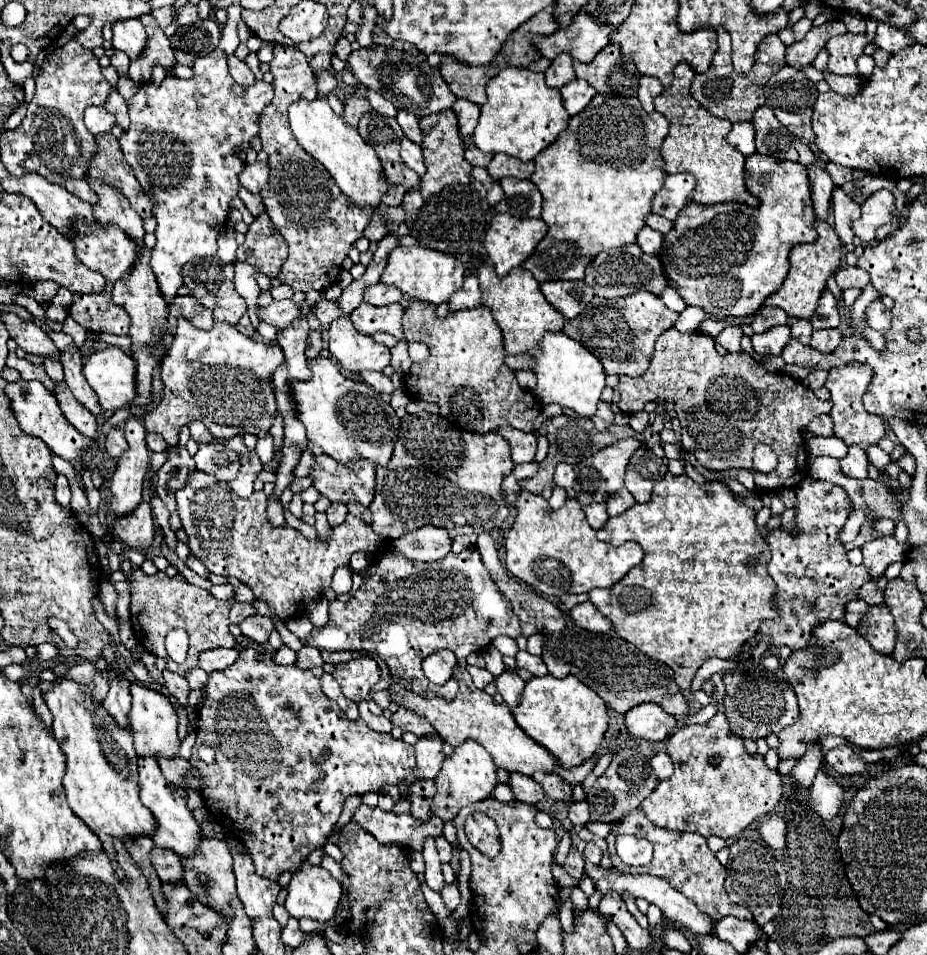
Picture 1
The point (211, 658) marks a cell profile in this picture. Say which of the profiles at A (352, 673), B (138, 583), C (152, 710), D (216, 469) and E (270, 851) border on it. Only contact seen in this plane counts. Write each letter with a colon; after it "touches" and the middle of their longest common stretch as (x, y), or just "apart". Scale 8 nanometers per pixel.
A: apart
B: touches (211, 649)
C: apart
D: apart
E: touches (225, 667)

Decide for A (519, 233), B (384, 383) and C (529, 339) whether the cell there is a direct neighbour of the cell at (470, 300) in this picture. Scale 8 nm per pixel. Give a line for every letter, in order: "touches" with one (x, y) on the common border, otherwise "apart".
A: apart
B: apart
C: touches (479, 288)

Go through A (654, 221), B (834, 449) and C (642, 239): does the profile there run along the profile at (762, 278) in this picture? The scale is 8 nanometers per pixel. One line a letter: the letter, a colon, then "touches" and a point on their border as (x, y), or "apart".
A: touches (669, 228)
B: apart
C: touches (660, 245)

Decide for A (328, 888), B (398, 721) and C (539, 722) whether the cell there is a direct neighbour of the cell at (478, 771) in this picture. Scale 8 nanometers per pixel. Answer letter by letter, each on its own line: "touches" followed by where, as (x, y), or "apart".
A: apart
B: apart
C: apart

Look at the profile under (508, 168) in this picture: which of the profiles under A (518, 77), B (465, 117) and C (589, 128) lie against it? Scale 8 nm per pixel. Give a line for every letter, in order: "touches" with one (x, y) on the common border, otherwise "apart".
A: touches (514, 156)
B: apart
C: touches (533, 170)

